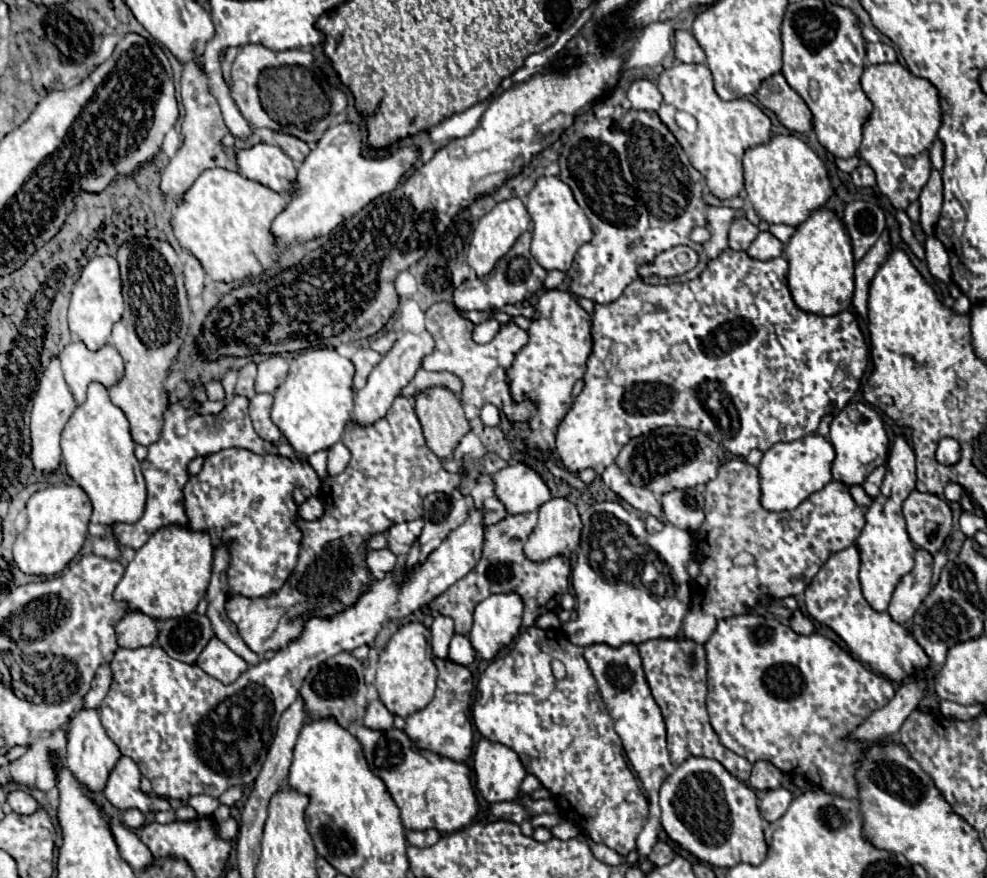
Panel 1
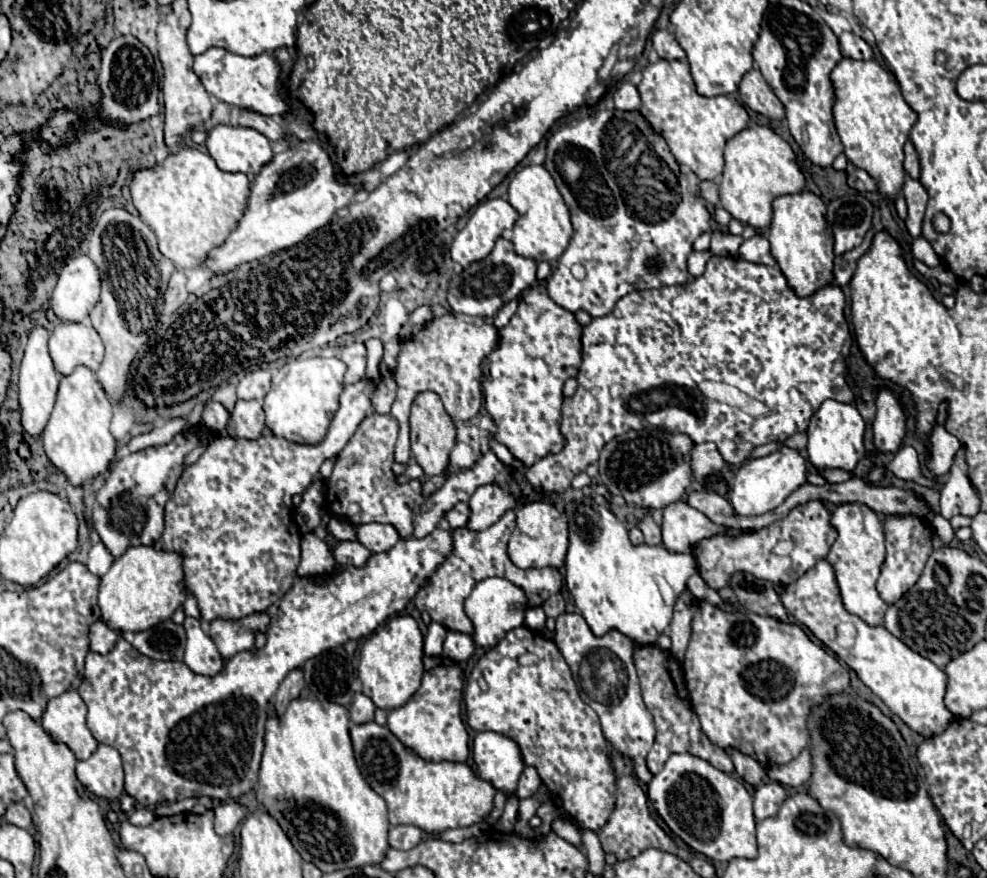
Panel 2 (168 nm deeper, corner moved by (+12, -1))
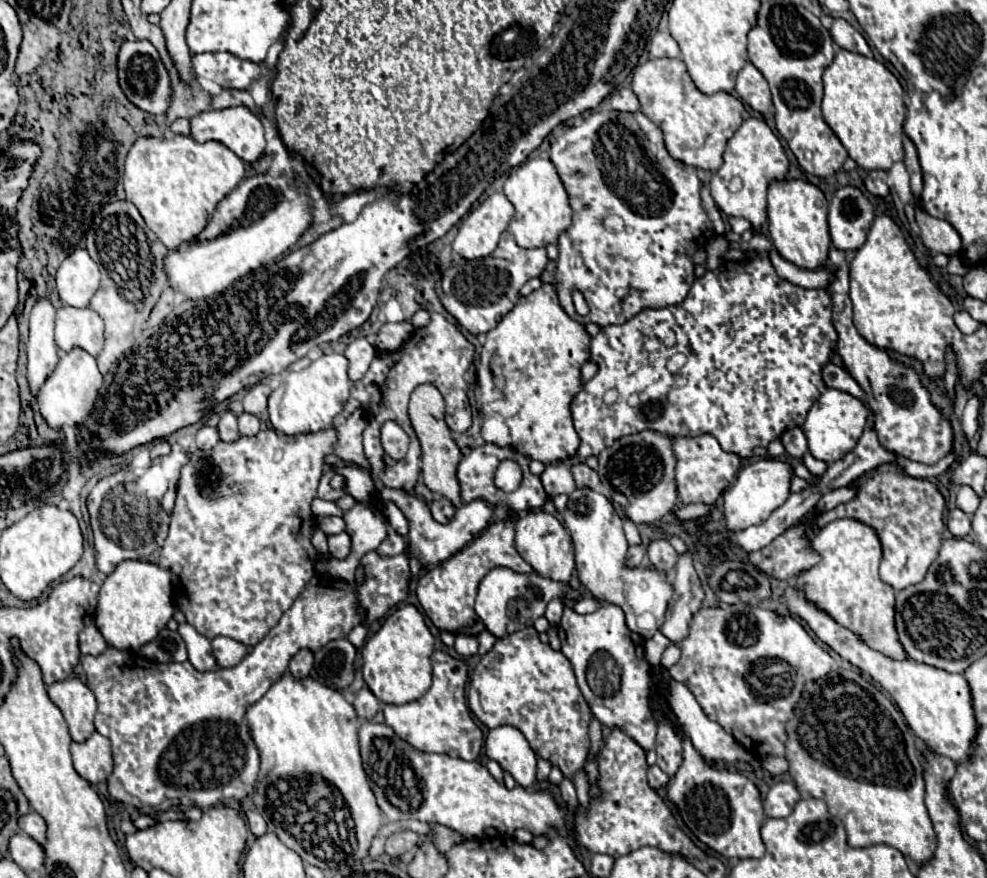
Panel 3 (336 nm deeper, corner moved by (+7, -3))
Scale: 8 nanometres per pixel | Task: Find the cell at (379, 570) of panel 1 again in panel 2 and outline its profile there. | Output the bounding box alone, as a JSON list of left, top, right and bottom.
[333,541,371,567]

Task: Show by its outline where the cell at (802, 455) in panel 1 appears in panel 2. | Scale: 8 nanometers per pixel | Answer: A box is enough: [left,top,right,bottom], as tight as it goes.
[729,445,807,515]

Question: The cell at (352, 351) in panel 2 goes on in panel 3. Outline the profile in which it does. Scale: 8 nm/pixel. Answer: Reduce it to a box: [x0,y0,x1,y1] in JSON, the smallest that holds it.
[344,337,376,381]

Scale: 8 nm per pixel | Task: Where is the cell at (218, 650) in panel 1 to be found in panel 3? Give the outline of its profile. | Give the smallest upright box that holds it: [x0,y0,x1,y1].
[178,623,216,671]

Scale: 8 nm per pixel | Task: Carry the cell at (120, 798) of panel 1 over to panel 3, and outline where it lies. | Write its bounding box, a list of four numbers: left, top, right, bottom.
[70,731,112,783]

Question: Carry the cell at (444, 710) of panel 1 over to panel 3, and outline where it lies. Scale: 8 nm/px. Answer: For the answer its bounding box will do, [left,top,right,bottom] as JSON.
[384,649,484,761]

